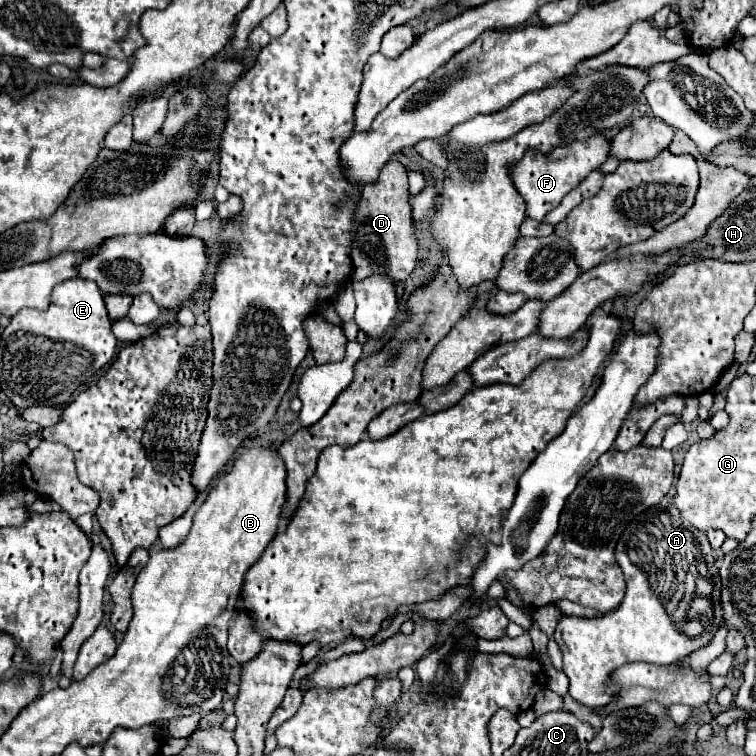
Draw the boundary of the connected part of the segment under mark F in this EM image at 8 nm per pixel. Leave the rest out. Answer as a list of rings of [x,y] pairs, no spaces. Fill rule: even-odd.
[[[594,134],[588,142],[572,144],[574,150],[570,150],[570,146],[564,144],[554,148],[550,154],[542,154],[540,150],[526,150],[518,162],[512,162],[508,166],[512,182],[526,202],[526,216],[534,220],[544,220],[544,216],[550,210],[554,210],[560,204],[560,200],[570,190],[574,190],[592,170],[596,170],[610,154],[610,140],[604,134]]]

